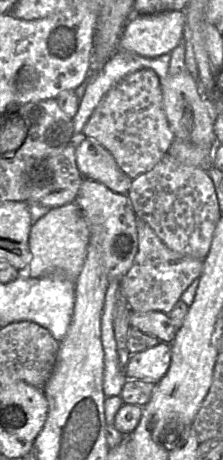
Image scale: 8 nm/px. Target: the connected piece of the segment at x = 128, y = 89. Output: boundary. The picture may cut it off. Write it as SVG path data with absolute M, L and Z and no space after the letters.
M141 69L116 83L102 97L83 126L82 133L104 146L131 179L150 171L168 155L175 139L164 111L157 74L152 69Z

